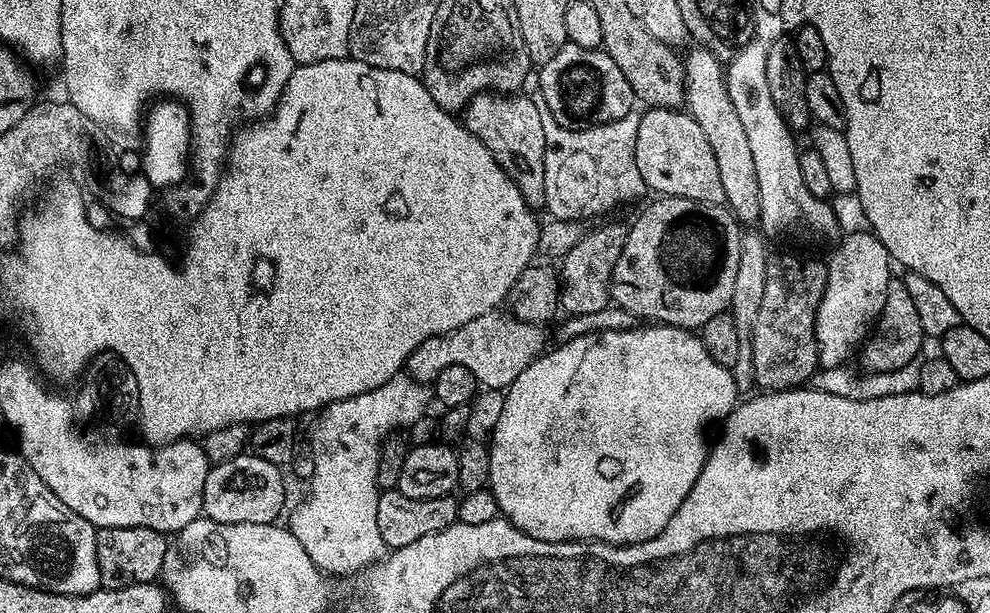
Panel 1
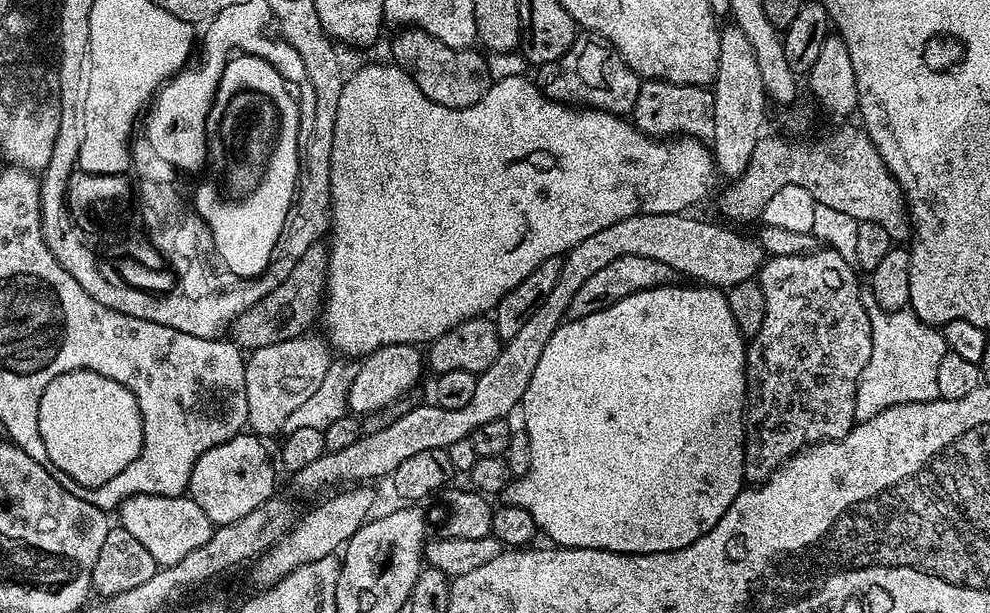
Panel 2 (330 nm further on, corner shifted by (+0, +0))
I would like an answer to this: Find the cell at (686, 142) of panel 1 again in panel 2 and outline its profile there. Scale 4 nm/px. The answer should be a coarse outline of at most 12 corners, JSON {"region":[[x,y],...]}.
{"region":[[648,78],[630,120],[653,138],[714,134],[714,94]]}

